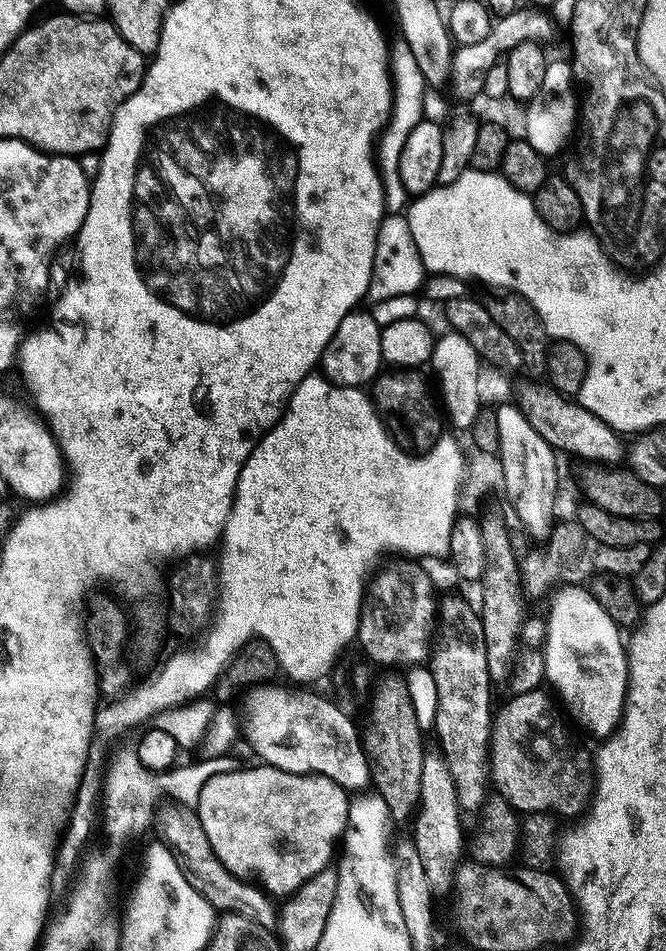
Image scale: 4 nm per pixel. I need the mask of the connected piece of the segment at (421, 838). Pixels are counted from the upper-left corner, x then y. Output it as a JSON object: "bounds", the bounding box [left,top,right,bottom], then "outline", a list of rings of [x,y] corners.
{"bounds":[410,755,462,898],"outline":[[[425,755],[420,783],[420,807],[416,809],[410,839],[418,850],[418,858],[422,858],[422,870],[426,870],[426,882],[433,897],[436,898],[446,895],[447,892],[449,895],[456,883],[456,870],[462,860],[459,815],[461,816],[460,807],[456,801],[456,791],[448,767],[439,755]]]}

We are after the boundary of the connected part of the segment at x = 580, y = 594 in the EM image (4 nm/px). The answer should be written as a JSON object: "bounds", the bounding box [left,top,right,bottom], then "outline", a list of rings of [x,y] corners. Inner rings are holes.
{"bounds":[542,586,628,738],"outline":[[[564,586],[559,589],[561,591],[552,600],[552,605],[548,608],[548,633],[544,636],[544,644],[542,643],[542,651],[544,653],[544,661],[546,662],[546,680],[550,685],[556,687],[555,695],[558,697],[559,703],[572,711],[572,716],[589,732],[592,736],[600,736],[599,738],[607,738],[615,732],[621,720],[624,719],[624,702],[628,699],[628,654],[626,651],[625,637],[620,637],[622,628],[616,624],[613,618],[610,618],[606,610],[595,600],[589,589],[584,586]]]}

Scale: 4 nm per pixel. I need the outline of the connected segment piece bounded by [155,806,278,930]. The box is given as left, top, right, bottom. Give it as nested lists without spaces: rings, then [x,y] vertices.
[[[161,807],[155,813],[156,828],[160,831],[159,839],[171,848],[182,866],[186,882],[190,882],[190,886],[194,886],[194,890],[198,890],[198,894],[202,894],[202,898],[206,898],[206,902],[210,902],[210,906],[216,909],[217,913],[237,912],[258,922],[263,928],[275,929],[278,924],[278,912],[268,893],[247,880],[238,879],[234,874],[230,874],[230,870],[226,870],[226,866],[222,866],[218,854],[214,854],[214,846],[210,846],[210,838],[206,838],[202,822],[191,807],[171,807]]]

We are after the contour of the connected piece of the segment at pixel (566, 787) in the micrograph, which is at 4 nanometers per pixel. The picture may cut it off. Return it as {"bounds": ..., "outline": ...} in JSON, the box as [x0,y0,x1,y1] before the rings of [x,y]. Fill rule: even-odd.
{"bounds":[490,690,594,818],"outline":[[[544,690],[509,695],[508,702],[501,710],[499,707],[492,721],[490,780],[495,791],[504,796],[517,813],[549,811],[560,818],[576,815],[579,817],[591,805],[594,795],[594,756],[572,737],[571,730],[560,717],[561,709],[557,701],[549,696]]]}

